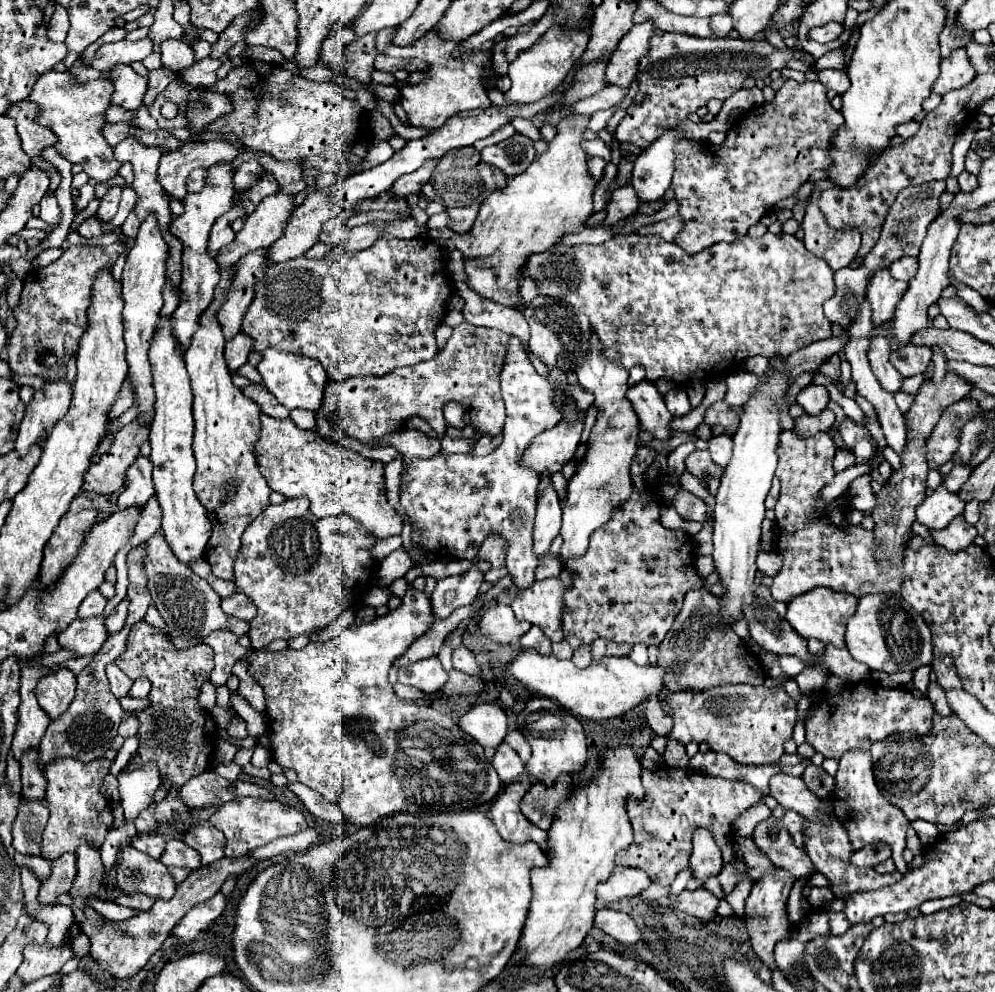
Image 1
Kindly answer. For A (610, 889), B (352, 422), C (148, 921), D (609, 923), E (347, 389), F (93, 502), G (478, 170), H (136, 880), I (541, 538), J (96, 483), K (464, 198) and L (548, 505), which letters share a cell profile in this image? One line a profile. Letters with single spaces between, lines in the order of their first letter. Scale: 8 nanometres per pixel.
A
B E
C
D
F
G K
H
I L
J

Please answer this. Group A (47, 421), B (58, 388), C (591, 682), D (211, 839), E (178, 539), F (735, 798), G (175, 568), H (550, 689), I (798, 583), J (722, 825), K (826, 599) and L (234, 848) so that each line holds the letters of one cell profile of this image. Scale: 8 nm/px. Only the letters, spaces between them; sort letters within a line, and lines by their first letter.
A B
C H
D
E
F J
G
I
K
L

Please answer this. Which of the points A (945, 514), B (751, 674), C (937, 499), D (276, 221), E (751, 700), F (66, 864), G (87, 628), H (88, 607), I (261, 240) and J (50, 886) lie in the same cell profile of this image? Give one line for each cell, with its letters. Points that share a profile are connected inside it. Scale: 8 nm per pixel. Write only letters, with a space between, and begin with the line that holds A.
A C
B
D I
E
F J
G
H

